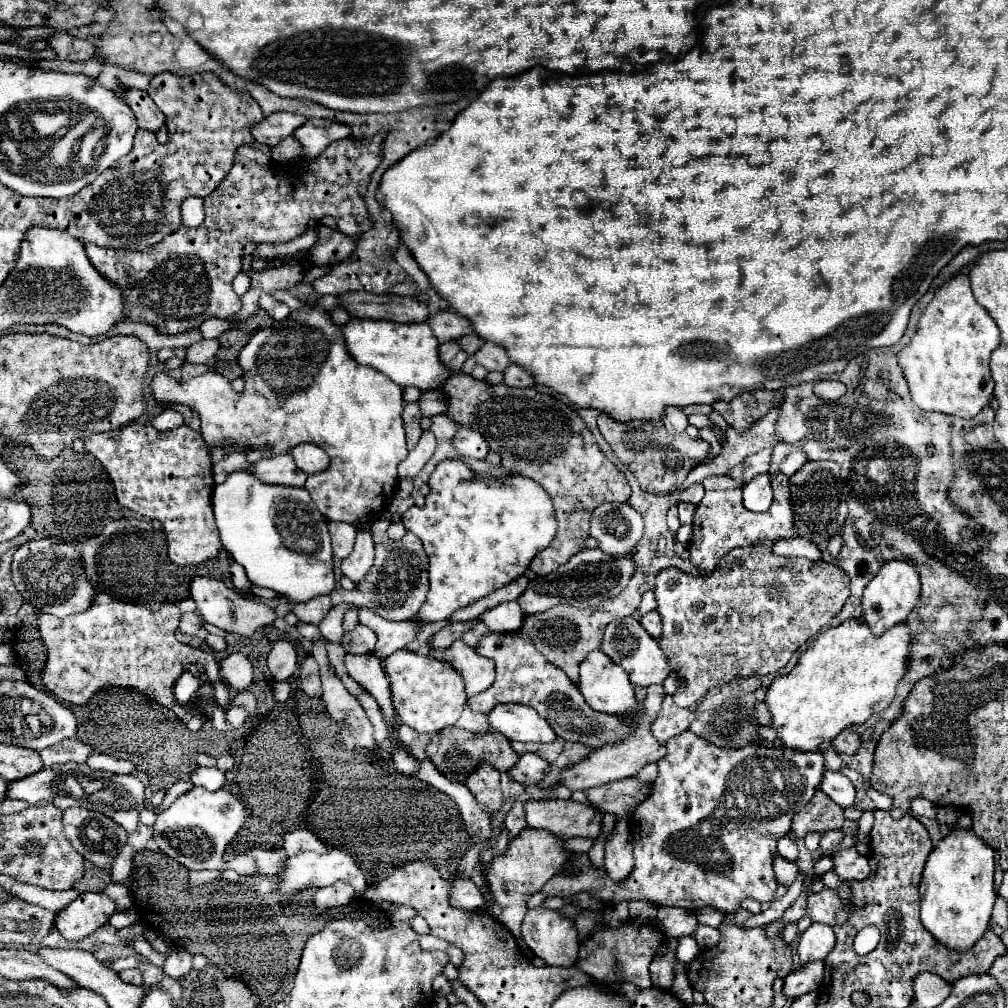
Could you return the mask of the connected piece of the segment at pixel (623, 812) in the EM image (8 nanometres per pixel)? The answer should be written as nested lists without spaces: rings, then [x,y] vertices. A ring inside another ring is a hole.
[[[637,779],[611,781],[601,787],[589,789],[589,803],[595,805],[601,813],[613,813],[617,819],[627,819],[633,815],[635,807],[647,799],[651,793],[649,783],[641,783]]]

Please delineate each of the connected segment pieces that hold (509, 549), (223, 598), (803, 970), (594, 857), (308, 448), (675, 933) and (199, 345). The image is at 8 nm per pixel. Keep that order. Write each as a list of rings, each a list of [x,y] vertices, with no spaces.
[[[457,459],[435,467],[425,505],[407,509],[401,523],[411,533],[415,525],[429,557],[429,593],[413,619],[421,625],[449,619],[453,611],[525,575],[535,555],[547,549],[557,533],[553,501],[539,483],[521,475],[483,475]]]
[[[195,577],[191,583],[191,597],[197,603],[197,609],[203,615],[205,623],[211,623],[223,631],[245,635],[245,637],[253,635],[259,627],[271,625],[277,617],[275,611],[269,605],[265,605],[261,599],[241,595],[235,589],[227,587],[223,581],[213,577]]]
[[[809,961],[805,965],[797,965],[795,971],[791,971],[785,977],[785,987],[783,993],[789,999],[801,997],[809,991],[815,991],[823,979],[823,963],[821,961]]]
[[[599,837],[595,839],[595,845],[593,845],[593,849],[587,853],[589,857],[591,857],[591,863],[593,863],[593,867],[597,867],[597,869],[603,869],[605,867],[605,863],[603,863],[603,857],[605,857],[605,853],[603,853],[603,847],[605,845],[601,845],[601,841],[599,841]]]
[[[303,443],[303,445],[297,445],[289,451],[295,459],[295,465],[299,471],[311,475],[311,473],[319,473],[319,471],[325,471],[329,467],[329,455],[313,445],[313,443]]]
[[[659,907],[657,921],[661,923],[661,929],[667,937],[683,937],[693,935],[697,919],[691,911],[679,909],[679,907]]]
[[[204,339],[187,348],[186,361],[191,364],[207,364],[211,366],[214,363],[217,349],[219,349],[217,339]]]

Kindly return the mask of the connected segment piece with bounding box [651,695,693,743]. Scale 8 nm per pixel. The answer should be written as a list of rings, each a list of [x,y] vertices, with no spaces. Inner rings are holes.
[[[665,697],[663,701],[663,707],[661,707],[661,713],[655,721],[655,725],[651,725],[651,733],[657,741],[665,743],[669,741],[671,737],[687,731],[687,727],[691,725],[693,721],[693,711],[691,709],[683,709],[683,707],[677,707],[673,697]]]

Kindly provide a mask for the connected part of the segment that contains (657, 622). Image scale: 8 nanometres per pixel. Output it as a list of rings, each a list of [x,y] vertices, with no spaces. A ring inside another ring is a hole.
[[[649,611],[647,615],[643,615],[641,625],[645,627],[645,631],[647,631],[653,639],[659,639],[659,637],[661,637],[661,617],[659,617],[657,611]]]

